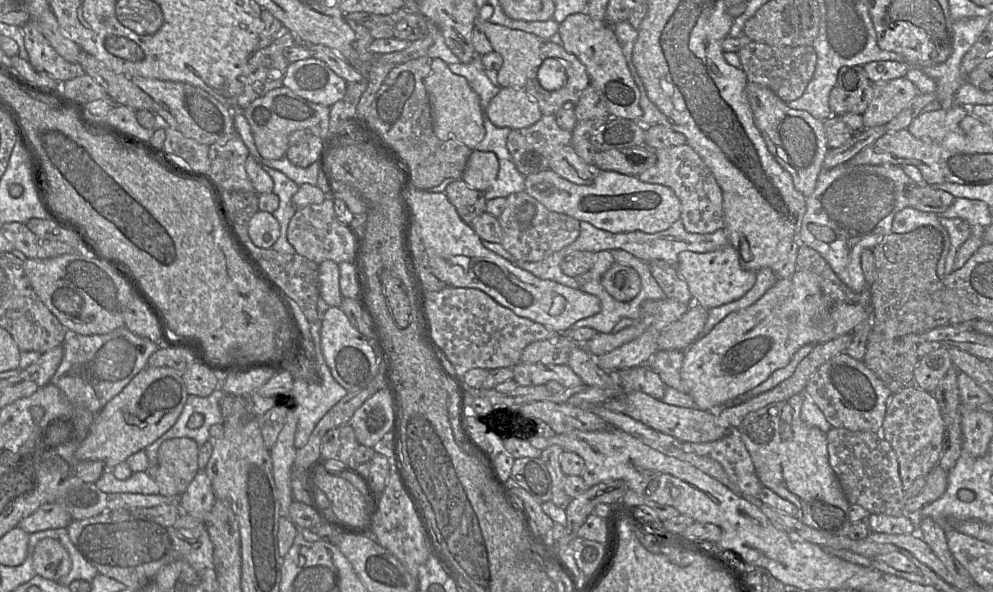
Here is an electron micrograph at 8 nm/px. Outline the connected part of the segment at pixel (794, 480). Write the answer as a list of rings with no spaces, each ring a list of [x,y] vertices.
[[[804,393],[791,396],[786,401],[771,403],[745,416],[738,432],[745,444],[756,474],[762,484],[797,507],[797,516],[805,525],[831,536],[848,536],[852,522],[845,493],[829,464],[826,434],[819,428],[809,426],[800,417]]]

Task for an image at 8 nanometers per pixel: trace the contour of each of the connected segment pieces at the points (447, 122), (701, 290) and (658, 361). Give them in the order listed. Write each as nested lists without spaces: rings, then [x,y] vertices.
[[[434,58],[431,71],[424,80],[432,109],[432,122],[435,135],[441,141],[457,140],[474,150],[485,136],[482,111],[478,95],[469,86],[467,80],[450,71],[448,64],[440,58]]]
[[[730,243],[713,252],[683,251],[678,255],[676,269],[688,285],[692,304],[696,303],[706,309],[718,307],[741,298],[753,287],[757,275],[756,271],[745,270],[741,267],[738,254]]]
[[[658,350],[651,356],[646,366],[656,372],[667,387],[688,394],[688,388],[680,373],[683,360],[684,351]]]

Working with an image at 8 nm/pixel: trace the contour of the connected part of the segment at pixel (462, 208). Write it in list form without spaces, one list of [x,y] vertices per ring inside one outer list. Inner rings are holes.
[[[456,179],[450,183],[445,194],[461,219],[469,225],[486,212],[488,200],[484,197],[483,192],[470,188],[462,179]]]

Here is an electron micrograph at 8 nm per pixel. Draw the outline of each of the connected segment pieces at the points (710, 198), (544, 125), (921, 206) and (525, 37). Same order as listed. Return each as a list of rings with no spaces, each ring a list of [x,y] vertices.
[[[687,143],[655,150],[656,163],[637,177],[646,183],[660,184],[673,190],[681,204],[680,220],[687,232],[707,234],[724,229],[722,191],[701,157]]]
[[[542,115],[535,124],[514,129],[507,138],[507,148],[523,176],[550,169],[552,155],[572,143],[572,132],[561,128],[555,115]]]
[[[915,183],[906,188],[906,197],[909,207],[937,215],[944,212],[955,200],[949,192],[933,188],[931,185]]]
[[[478,16],[476,25],[482,29],[493,50],[503,59],[497,72],[498,86],[524,89],[531,72],[540,64],[540,47],[543,40],[522,30],[481,20]]]

